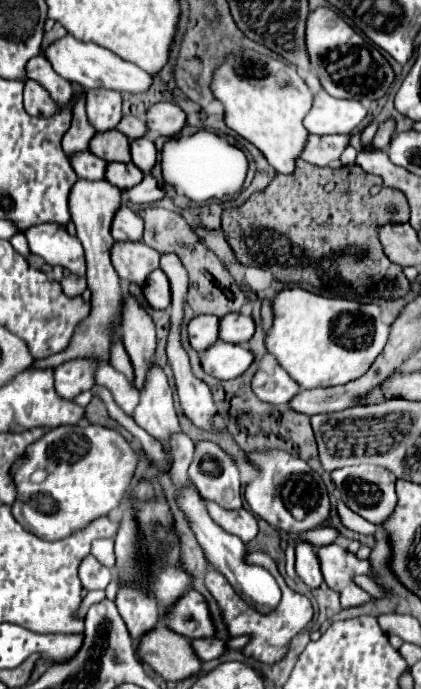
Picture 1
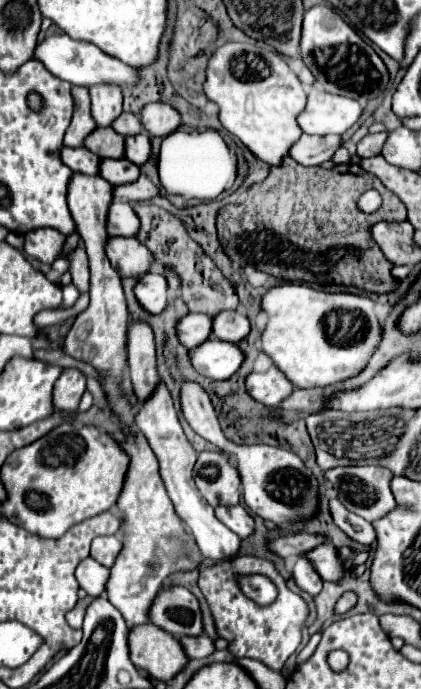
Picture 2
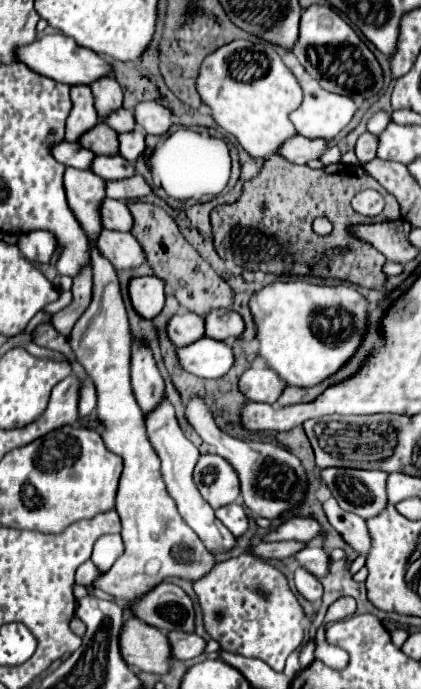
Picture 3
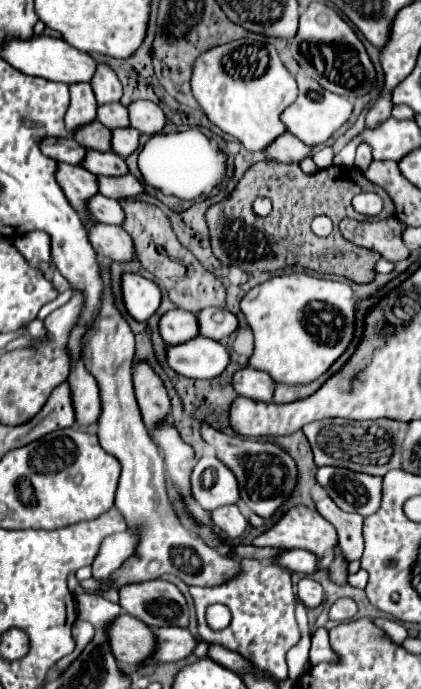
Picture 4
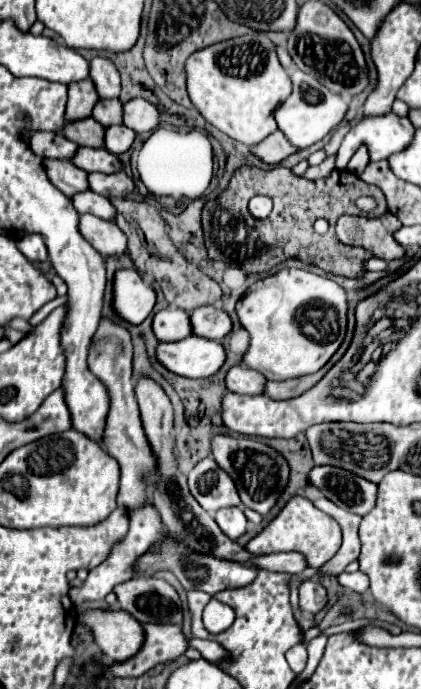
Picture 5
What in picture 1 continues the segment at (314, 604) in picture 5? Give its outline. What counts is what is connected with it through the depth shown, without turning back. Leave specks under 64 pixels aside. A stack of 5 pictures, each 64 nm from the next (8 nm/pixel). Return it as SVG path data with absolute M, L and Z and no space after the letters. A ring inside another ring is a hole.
M300 540L296 544L296 572L310 588L318 588L324 582L316 550L318 548L314 544L308 544L306 540Z

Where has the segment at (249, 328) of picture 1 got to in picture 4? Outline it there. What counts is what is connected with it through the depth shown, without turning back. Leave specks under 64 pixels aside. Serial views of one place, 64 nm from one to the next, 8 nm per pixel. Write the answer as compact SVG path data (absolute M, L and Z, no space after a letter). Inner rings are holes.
M206 308L198 314L200 336L212 340L226 340L238 330L238 318L226 308Z

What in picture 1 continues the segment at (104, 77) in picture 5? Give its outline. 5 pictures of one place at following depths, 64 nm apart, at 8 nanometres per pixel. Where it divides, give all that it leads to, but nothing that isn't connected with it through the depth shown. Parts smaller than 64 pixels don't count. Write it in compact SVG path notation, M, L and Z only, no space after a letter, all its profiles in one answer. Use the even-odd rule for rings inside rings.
M104 88L86 92L88 122L94 126L96 132L114 130L116 124L122 120L120 108L122 108L120 92L104 90Z

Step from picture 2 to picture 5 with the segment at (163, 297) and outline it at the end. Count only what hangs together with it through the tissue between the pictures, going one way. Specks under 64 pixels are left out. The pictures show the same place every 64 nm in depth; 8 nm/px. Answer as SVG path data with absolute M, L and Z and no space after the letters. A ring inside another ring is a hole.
M118 270L114 278L114 310L130 324L142 324L156 304L156 292L136 270Z

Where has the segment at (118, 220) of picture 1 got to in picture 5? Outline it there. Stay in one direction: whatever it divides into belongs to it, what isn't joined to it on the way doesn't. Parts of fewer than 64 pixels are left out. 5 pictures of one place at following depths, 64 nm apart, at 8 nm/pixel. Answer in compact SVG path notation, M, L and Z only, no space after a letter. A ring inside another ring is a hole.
M92 190L76 194L72 198L72 204L78 210L78 214L90 212L102 220L114 220L114 216L116 216L116 208L112 208L112 202L100 194L94 194Z

